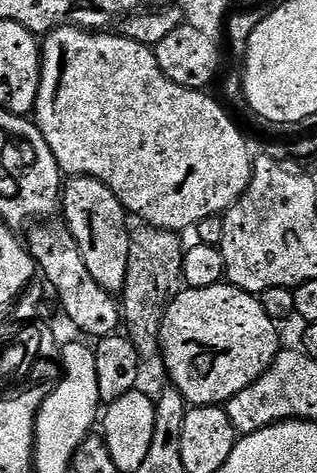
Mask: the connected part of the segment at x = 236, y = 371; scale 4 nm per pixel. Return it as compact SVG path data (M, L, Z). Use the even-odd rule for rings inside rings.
M224 281L217 285L209 285L208 287L187 287L180 290L179 294L172 299L171 304L167 306L167 312L163 314L163 324L161 325L161 333L159 334L159 350L163 366L165 368L166 378L171 378L170 386L176 391L180 391L183 398L188 404L196 407L213 407L216 405L226 405L231 398L237 393L241 393L245 389L249 389L249 385L253 385L253 381L257 381L257 377L261 377L271 366L281 350L279 344L279 331L276 320L269 317L269 313L265 313L265 309L260 305L258 298L254 294L250 295L247 291L242 291L242 286L232 285L230 282Z

